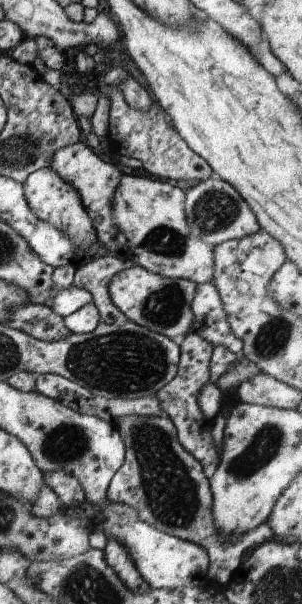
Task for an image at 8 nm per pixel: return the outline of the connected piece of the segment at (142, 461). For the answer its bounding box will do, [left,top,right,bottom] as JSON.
[108,413,274,588]

